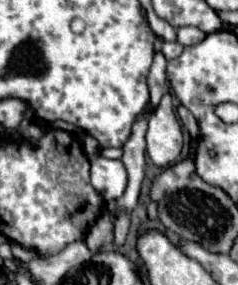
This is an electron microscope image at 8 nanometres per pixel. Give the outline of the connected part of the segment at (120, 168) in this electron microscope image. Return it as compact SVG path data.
M94 158L90 162L90 184L104 198L104 202L112 202L122 196L126 188L126 170L120 160Z

